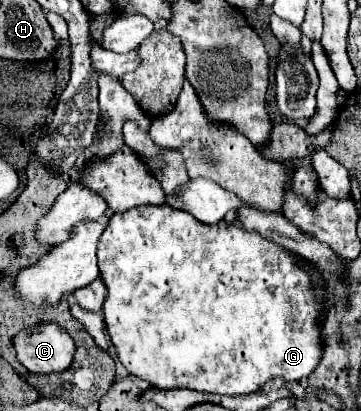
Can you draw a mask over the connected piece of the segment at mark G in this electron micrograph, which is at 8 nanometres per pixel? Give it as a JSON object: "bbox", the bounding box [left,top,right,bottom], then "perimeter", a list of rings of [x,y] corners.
{"bbox":[98,204,322,394],"perimeter":[[[168,204],[136,206],[128,212],[120,212],[110,218],[98,242],[98,268],[100,268],[100,278],[108,290],[102,308],[104,308],[108,336],[116,350],[116,356],[130,374],[150,382],[156,388],[166,388],[166,390],[190,388],[190,390],[214,392],[214,394],[252,394],[260,388],[260,384],[276,376],[282,376],[286,380],[304,380],[312,374],[312,370],[320,362],[322,356],[320,326],[316,324],[320,306],[316,306],[316,300],[310,292],[310,276],[296,266],[296,256],[292,256],[292,252],[280,248],[276,242],[264,240],[260,234],[246,232],[236,224],[224,224],[224,222],[220,222],[218,226],[206,226],[200,224],[200,220],[196,220],[192,214],[184,210],[180,212],[178,208],[172,208]]]}

